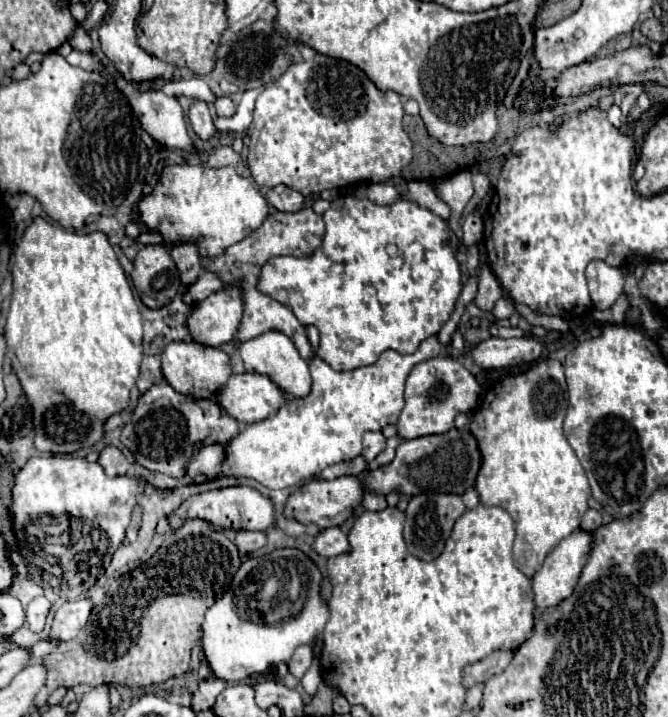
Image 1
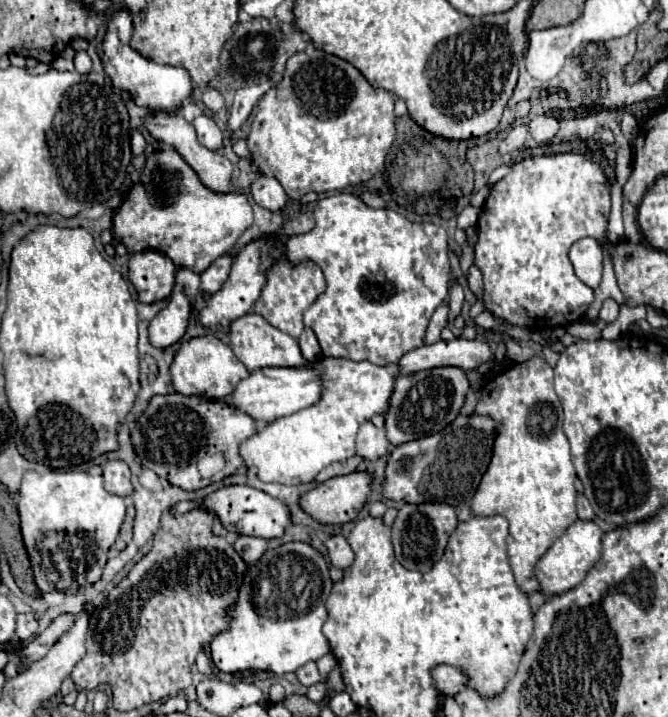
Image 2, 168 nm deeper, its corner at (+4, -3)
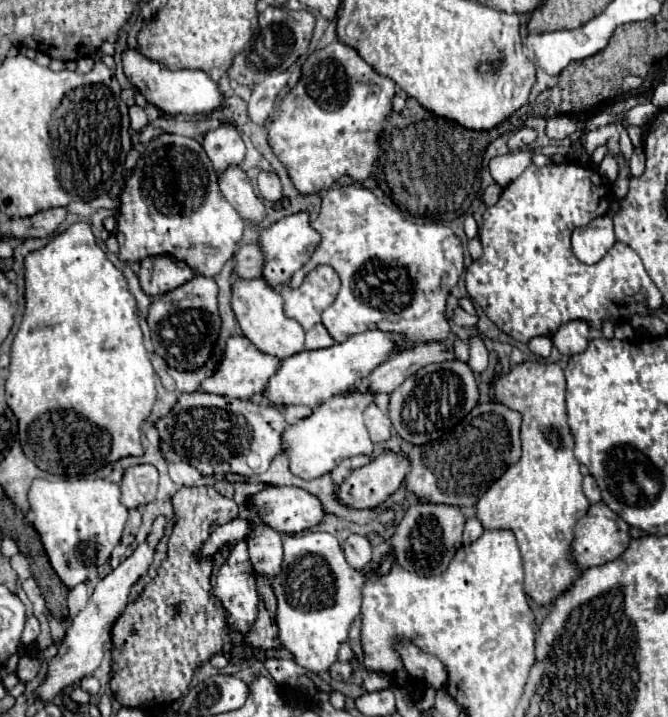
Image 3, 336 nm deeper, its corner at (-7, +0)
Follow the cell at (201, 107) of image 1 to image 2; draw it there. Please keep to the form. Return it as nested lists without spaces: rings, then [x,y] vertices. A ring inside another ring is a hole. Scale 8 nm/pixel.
[[[198,116],[194,118],[192,122],[196,134],[198,134],[198,142],[208,148],[208,150],[222,150],[224,148],[224,142],[222,142],[222,130],[218,128],[218,124],[208,118],[208,116]]]

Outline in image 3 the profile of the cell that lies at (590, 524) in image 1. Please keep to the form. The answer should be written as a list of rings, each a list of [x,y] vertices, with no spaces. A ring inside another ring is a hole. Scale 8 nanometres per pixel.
[[[587,475],[587,477],[583,479],[583,493],[585,493],[585,497],[587,497],[589,503],[599,503],[599,501],[601,501],[599,487],[597,487],[597,483],[595,483],[595,479],[593,479],[591,475]]]

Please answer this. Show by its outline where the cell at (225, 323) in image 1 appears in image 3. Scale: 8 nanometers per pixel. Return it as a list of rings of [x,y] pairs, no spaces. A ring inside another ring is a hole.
[[[295,213],[289,217],[283,217],[275,221],[273,225],[265,227],[259,233],[259,249],[263,251],[263,279],[271,283],[271,287],[277,287],[281,283],[287,283],[293,273],[307,263],[315,247],[319,245],[319,233],[309,225],[309,213]]]

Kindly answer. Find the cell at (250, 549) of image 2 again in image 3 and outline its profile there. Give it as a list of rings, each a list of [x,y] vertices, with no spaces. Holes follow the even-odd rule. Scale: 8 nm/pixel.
[[[259,525],[245,537],[245,541],[249,547],[249,559],[253,563],[253,569],[259,575],[275,577],[283,561],[281,535],[267,525]]]

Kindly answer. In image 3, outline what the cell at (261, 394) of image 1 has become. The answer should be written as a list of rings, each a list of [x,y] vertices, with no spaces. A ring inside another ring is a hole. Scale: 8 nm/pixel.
[[[365,331],[349,337],[345,343],[337,343],[327,349],[301,351],[297,355],[291,355],[281,361],[279,371],[271,377],[271,383],[267,383],[267,391],[263,391],[263,397],[267,397],[269,403],[277,407],[283,405],[317,407],[325,403],[329,397],[337,393],[345,393],[351,385],[363,379],[363,375],[369,375],[379,363],[383,363],[393,353],[395,343],[399,343],[401,339],[403,335],[395,335],[395,333]]]

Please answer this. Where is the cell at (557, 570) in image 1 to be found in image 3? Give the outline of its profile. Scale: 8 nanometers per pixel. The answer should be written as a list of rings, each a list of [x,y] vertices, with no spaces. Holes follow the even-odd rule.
[[[595,503],[589,507],[587,515],[581,517],[575,525],[575,537],[571,543],[571,555],[579,569],[589,569],[593,565],[609,563],[611,559],[617,559],[625,551],[625,543],[621,541],[621,529],[629,529],[629,525],[613,513],[605,503]]]

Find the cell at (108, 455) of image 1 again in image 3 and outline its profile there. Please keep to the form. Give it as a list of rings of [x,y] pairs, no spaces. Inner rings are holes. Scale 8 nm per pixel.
[[[135,465],[125,469],[121,479],[121,503],[125,507],[141,507],[157,495],[157,469],[153,465]]]

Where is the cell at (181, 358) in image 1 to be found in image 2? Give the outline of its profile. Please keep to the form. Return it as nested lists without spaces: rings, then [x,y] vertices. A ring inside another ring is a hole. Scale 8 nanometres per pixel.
[[[214,334],[192,338],[190,342],[182,344],[172,362],[170,372],[172,372],[172,386],[176,388],[176,392],[184,396],[204,396],[210,400],[230,396],[236,390],[236,384],[250,374],[248,368],[234,356],[232,348],[220,342]]]

